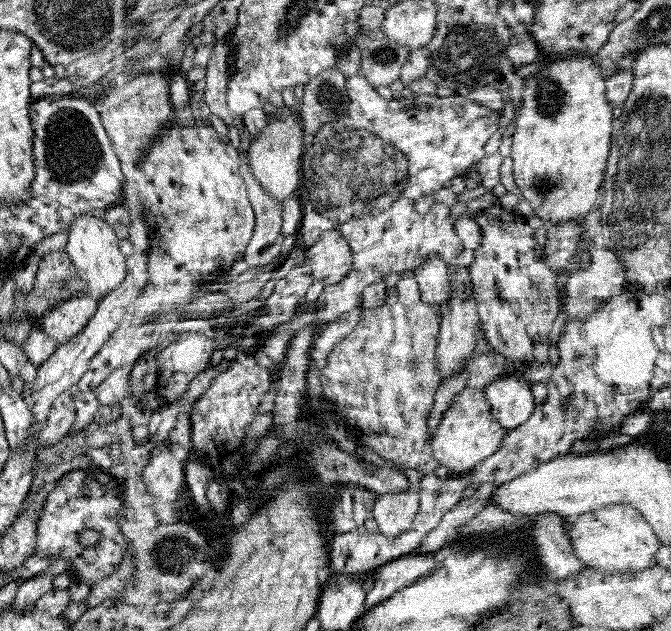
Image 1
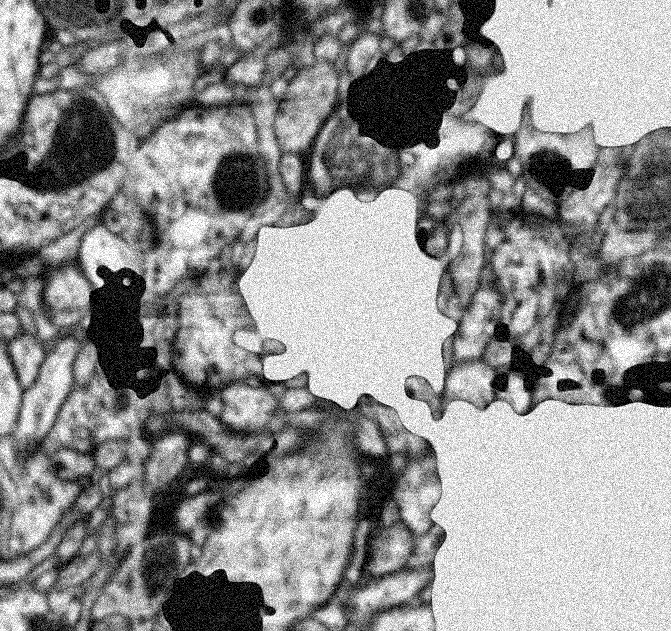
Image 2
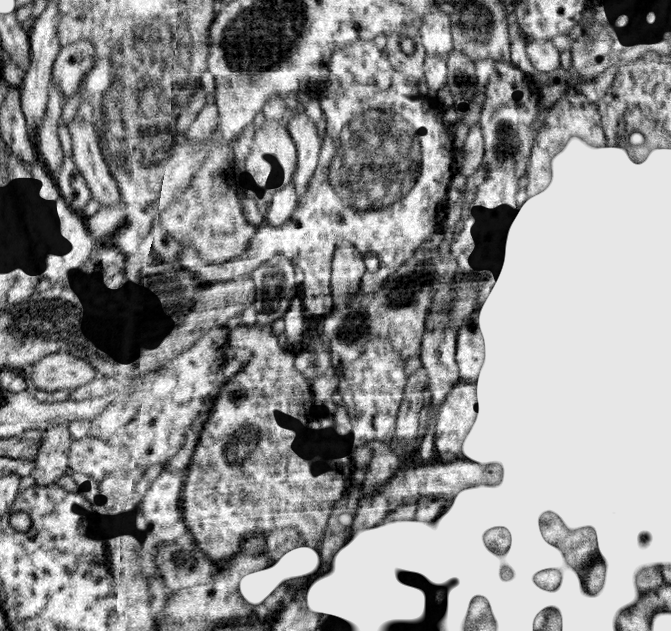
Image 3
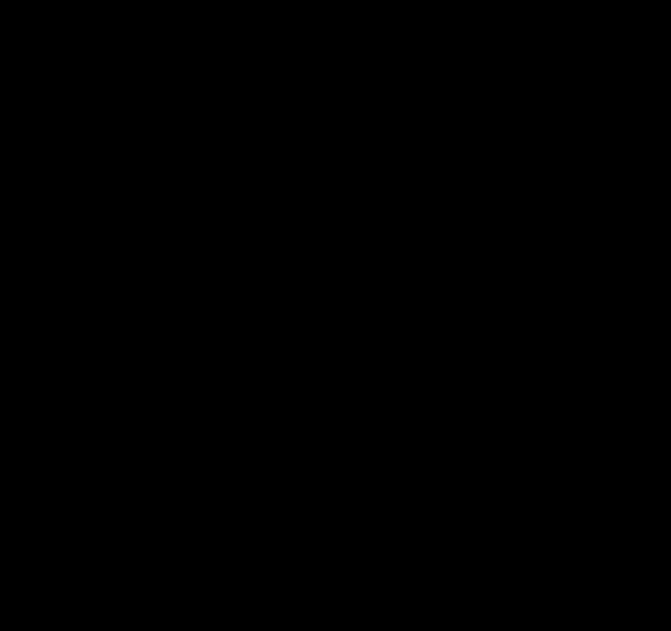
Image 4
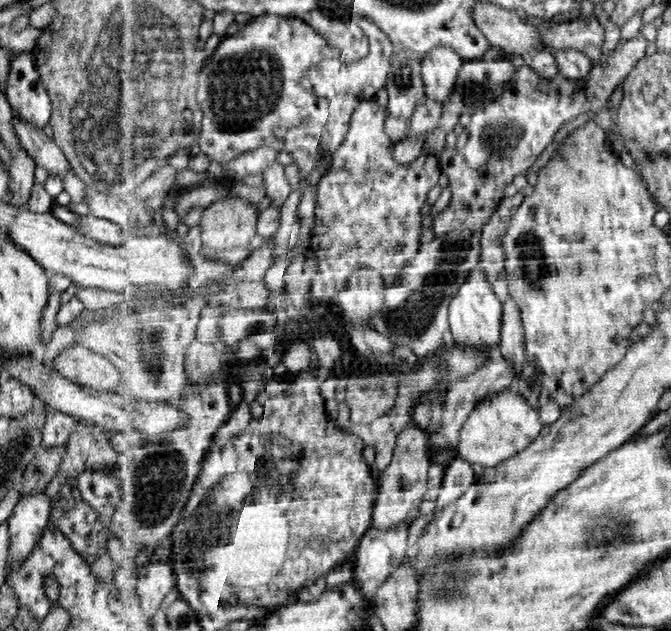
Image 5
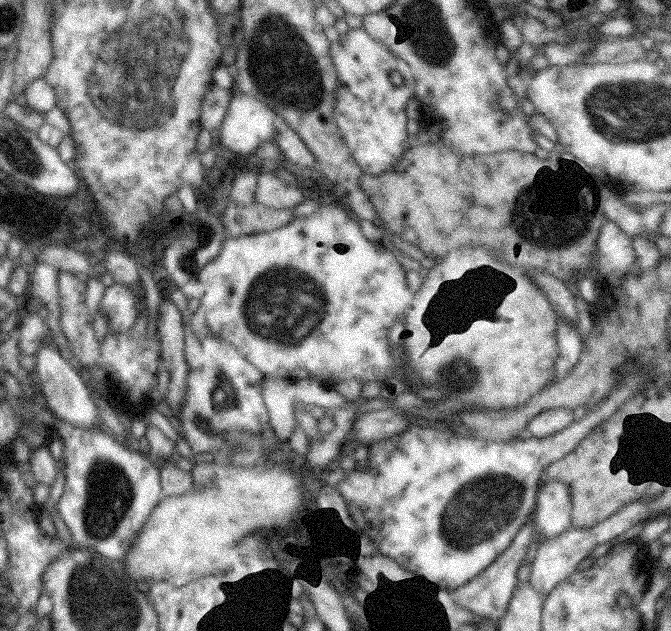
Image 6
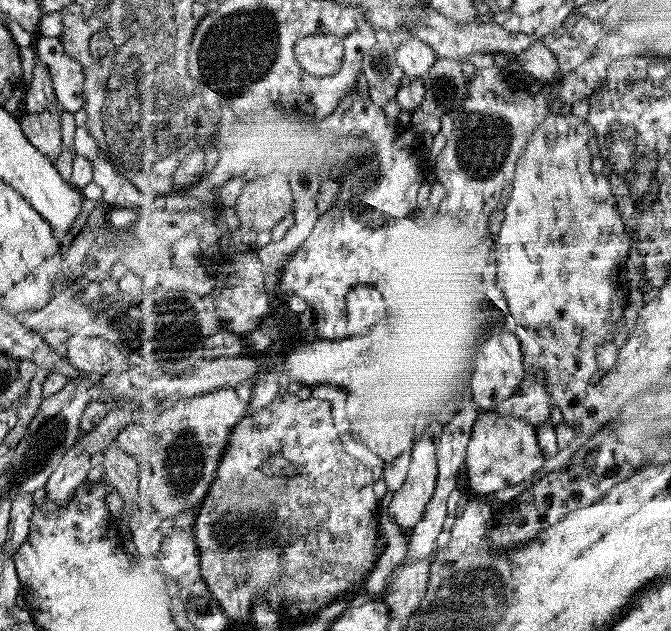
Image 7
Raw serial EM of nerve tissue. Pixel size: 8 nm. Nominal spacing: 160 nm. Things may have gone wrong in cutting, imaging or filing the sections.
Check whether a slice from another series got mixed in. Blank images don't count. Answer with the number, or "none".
6

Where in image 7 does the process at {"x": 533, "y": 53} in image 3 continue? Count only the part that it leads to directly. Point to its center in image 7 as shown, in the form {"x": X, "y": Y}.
{"x": 540, "y": 62}

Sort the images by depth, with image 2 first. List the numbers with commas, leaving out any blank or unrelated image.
2, 1, 3, 7, 5

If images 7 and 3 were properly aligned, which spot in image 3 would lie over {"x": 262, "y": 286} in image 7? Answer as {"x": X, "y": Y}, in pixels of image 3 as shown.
{"x": 259, "y": 258}

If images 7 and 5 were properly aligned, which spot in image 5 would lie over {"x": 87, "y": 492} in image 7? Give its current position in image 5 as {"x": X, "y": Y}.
{"x": 66, "y": 498}

